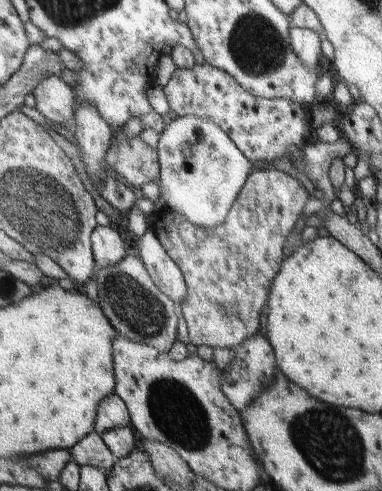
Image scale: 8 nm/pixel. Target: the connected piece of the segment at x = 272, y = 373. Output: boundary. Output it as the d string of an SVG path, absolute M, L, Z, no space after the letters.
M262 332L241 343L235 349L235 353L234 359L222 372L222 390L231 404L243 414L243 410L251 408L251 404L255 404L255 400L263 396L263 392L267 392L276 381L276 374L279 371L278 361L270 341Z

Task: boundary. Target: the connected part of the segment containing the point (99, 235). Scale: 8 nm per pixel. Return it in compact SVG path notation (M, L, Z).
M113 224L98 226L92 236L93 253L98 268L113 266L121 262L127 254L127 244L122 232Z

